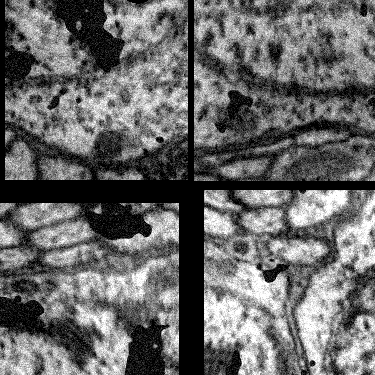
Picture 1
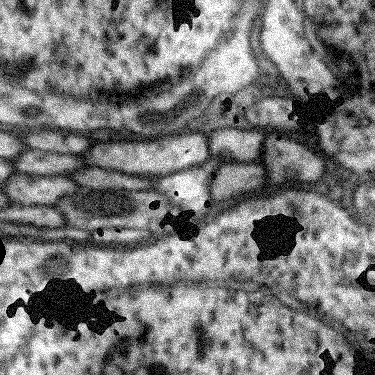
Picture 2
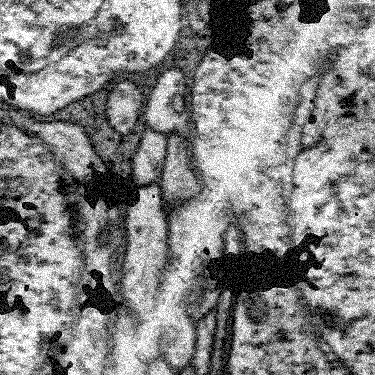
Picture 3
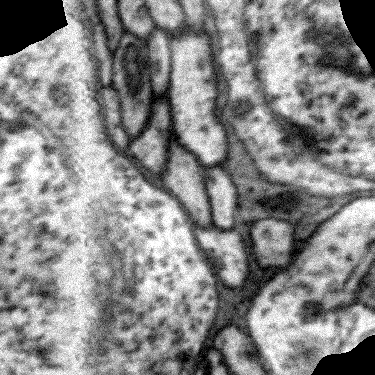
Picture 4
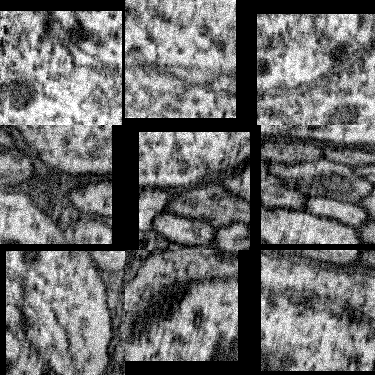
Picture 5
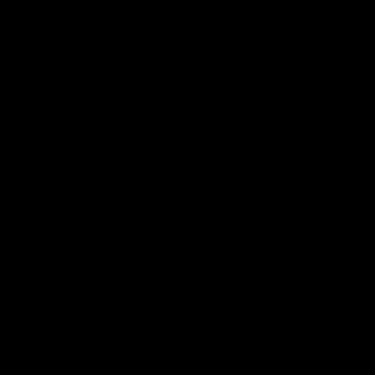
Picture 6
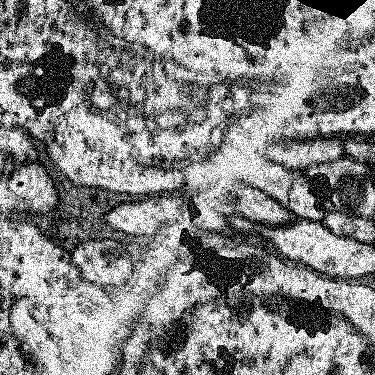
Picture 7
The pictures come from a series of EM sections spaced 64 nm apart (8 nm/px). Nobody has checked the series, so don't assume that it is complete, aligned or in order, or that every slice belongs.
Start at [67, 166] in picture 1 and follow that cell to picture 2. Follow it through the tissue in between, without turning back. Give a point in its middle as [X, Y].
[229, 180]

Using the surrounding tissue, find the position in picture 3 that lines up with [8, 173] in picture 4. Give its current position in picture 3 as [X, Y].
[356, 277]

